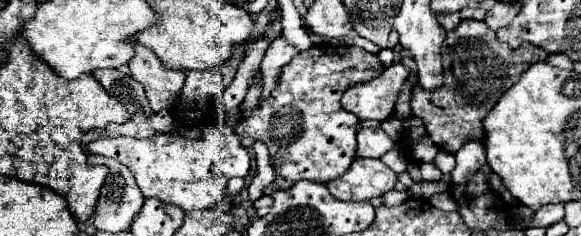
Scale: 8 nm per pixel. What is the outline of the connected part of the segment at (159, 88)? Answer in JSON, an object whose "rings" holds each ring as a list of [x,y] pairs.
{"rings":[[[133,42],[131,46],[135,50],[135,56],[127,62],[131,78],[143,84],[149,106],[155,112],[169,110],[185,82],[185,72],[165,68],[153,50],[141,46],[139,42]]]}

